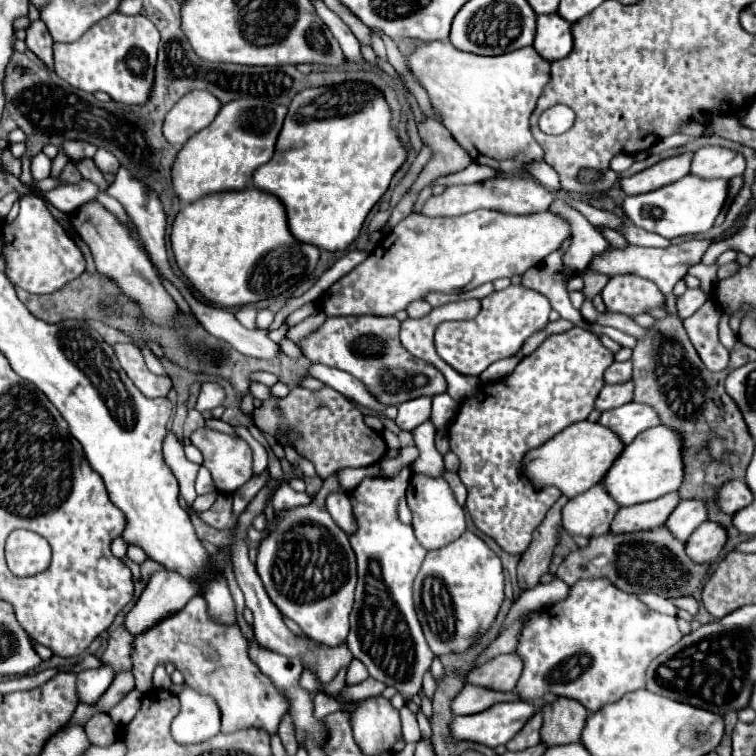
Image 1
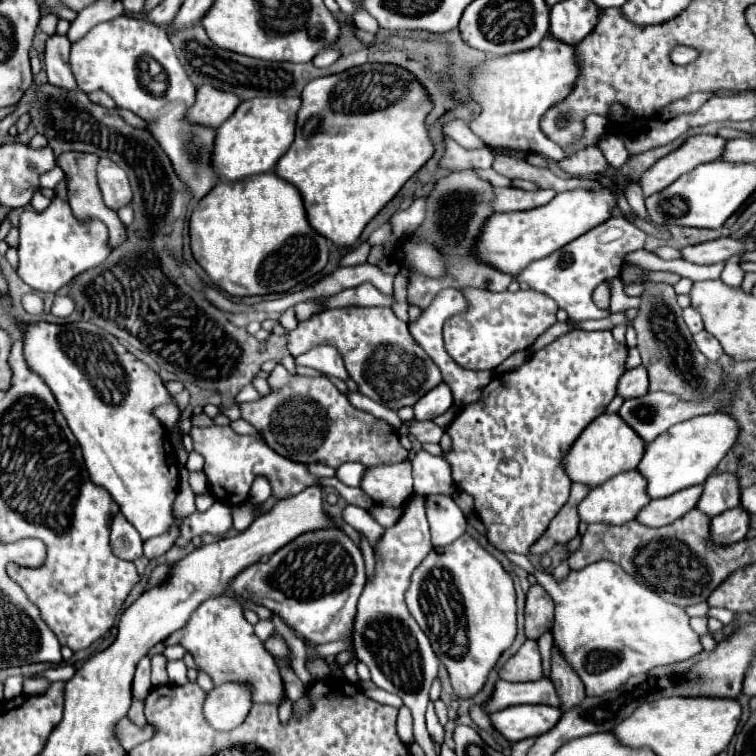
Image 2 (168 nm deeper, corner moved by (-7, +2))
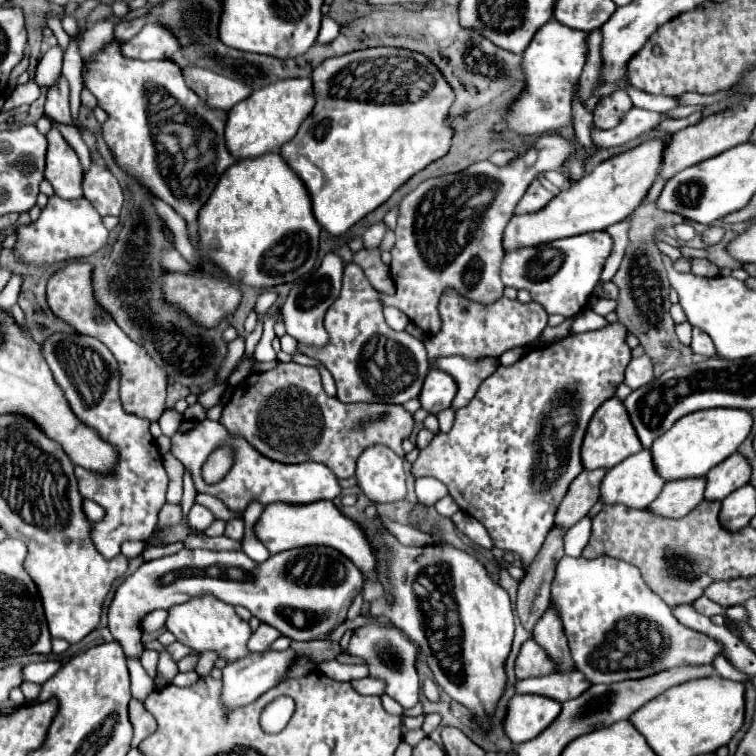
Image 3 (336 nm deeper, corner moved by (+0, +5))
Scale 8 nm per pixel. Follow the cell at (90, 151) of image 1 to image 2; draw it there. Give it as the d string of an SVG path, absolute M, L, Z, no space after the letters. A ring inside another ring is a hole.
M68 151L64 155L60 155L56 159L56 163L64 169L64 173L68 175L68 195L70 195L70 207L72 213L80 219L80 223L86 223L88 219L100 219L102 223L106 223L108 227L108 247L116 249L120 245L124 245L124 241L128 239L126 227L118 217L118 211L112 211L110 207L104 207L104 199L100 199L100 187L98 187L98 179L96 179L96 163L98 163L98 155L92 153L76 153L76 151Z

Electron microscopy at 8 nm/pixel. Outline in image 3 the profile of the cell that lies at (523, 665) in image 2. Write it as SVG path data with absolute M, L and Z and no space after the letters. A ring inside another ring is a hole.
M527 640L521 646L521 652L515 662L515 674L517 678L531 678L531 676L545 676L557 672L557 664L553 664L553 658L541 650L541 646L533 640Z

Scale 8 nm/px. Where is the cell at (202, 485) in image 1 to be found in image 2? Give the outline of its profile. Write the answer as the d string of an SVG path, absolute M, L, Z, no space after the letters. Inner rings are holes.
M192 471L188 481L194 493L208 493L208 477L204 471Z

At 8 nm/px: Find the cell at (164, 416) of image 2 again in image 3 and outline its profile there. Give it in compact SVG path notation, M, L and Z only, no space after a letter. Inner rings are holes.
M71 262L59 268L47 282L47 304L53 314L65 324L73 326L77 334L97 338L113 352L121 372L119 396L125 412L135 414L139 418L147 418L151 422L159 420L165 410L167 374L155 364L155 360L145 352L145 348L133 344L133 340L129 340L129 336L125 336L125 332L117 328L115 320L101 308L101 304L97 304L97 298L93 298L93 266L89 262Z

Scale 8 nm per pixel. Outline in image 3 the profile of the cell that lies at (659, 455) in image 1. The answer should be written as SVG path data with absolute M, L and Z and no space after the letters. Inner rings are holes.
M711 408L683 416L681 420L677 420L677 424L673 424L669 432L659 436L651 446L657 472L665 480L705 476L713 466L717 466L719 462L737 452L737 448L749 436L751 426L751 412L737 408Z

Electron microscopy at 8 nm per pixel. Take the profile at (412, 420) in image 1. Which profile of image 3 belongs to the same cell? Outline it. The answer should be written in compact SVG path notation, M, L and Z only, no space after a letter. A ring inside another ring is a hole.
M429 370L423 390L419 394L421 408L437 414L451 406L455 394L457 394L457 384L455 384L453 376L449 376L447 372L441 372L441 370Z

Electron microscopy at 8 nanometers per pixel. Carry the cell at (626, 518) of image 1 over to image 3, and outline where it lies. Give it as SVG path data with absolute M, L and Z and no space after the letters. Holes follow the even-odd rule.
M705 478L667 482L659 498L649 508L667 518L683 518L703 500L705 484Z

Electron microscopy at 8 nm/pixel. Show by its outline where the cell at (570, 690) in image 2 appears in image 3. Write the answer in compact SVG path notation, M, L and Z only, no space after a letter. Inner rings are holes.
M553 604L545 610L539 622L533 628L533 640L559 664L559 672L573 670L573 660L567 646L567 636L563 634L561 618L557 616Z

